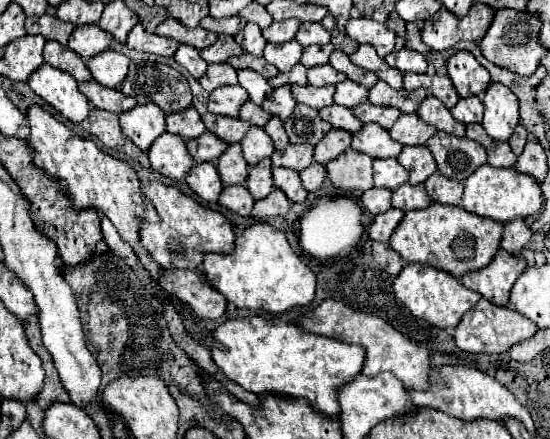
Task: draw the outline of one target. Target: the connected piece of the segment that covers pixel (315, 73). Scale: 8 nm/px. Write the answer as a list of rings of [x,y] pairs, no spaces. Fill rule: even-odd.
[[[329,64],[327,66],[315,66],[315,68],[309,68],[307,72],[307,78],[309,78],[309,84],[311,86],[335,86],[339,82],[337,78],[337,70],[331,68]]]

